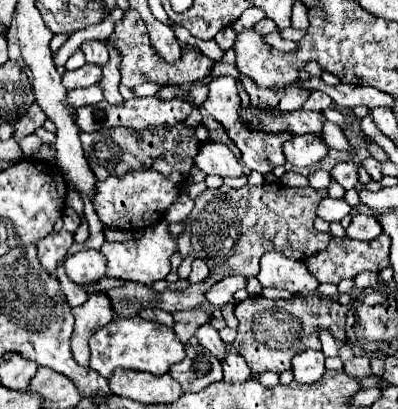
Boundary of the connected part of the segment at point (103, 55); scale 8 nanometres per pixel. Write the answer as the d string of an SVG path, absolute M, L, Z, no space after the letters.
M85 41L81 45L83 53L85 53L85 59L87 63L97 63L97 65L105 65L107 63L107 49L105 49L105 43L103 41Z

